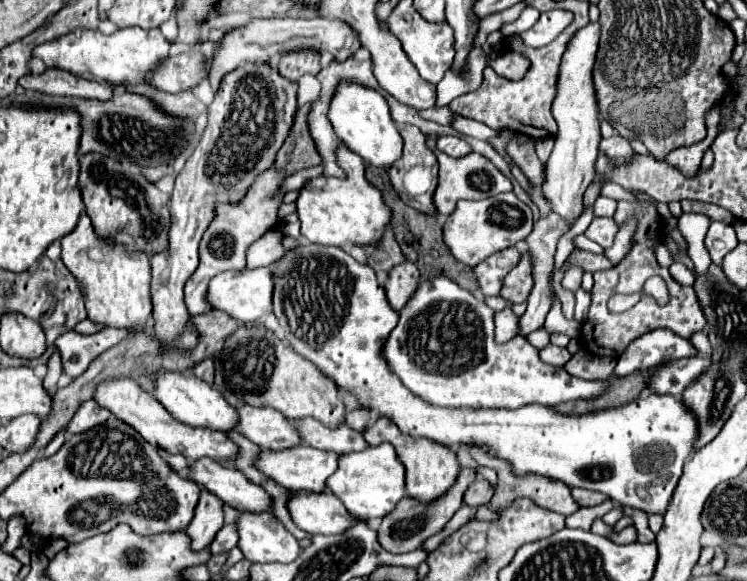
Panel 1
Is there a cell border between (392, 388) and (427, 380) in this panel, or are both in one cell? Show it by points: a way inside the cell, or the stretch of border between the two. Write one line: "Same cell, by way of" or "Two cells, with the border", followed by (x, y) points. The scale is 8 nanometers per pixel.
Two cells, with the border (390, 333), (382, 346), (381, 357), (386, 361), (390, 372), (395, 374), (410, 392), (413, 392), (422, 400), (434, 406), (475, 408)

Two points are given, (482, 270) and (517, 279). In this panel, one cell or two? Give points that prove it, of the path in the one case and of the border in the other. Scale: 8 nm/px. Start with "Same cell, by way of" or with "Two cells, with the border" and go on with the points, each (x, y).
Two cells, with the border (499, 295), (500, 290), (503, 286), (503, 279), (506, 278), (506, 276), (514, 269), (514, 266), (518, 265), (518, 262), (521, 258), (521, 254)

